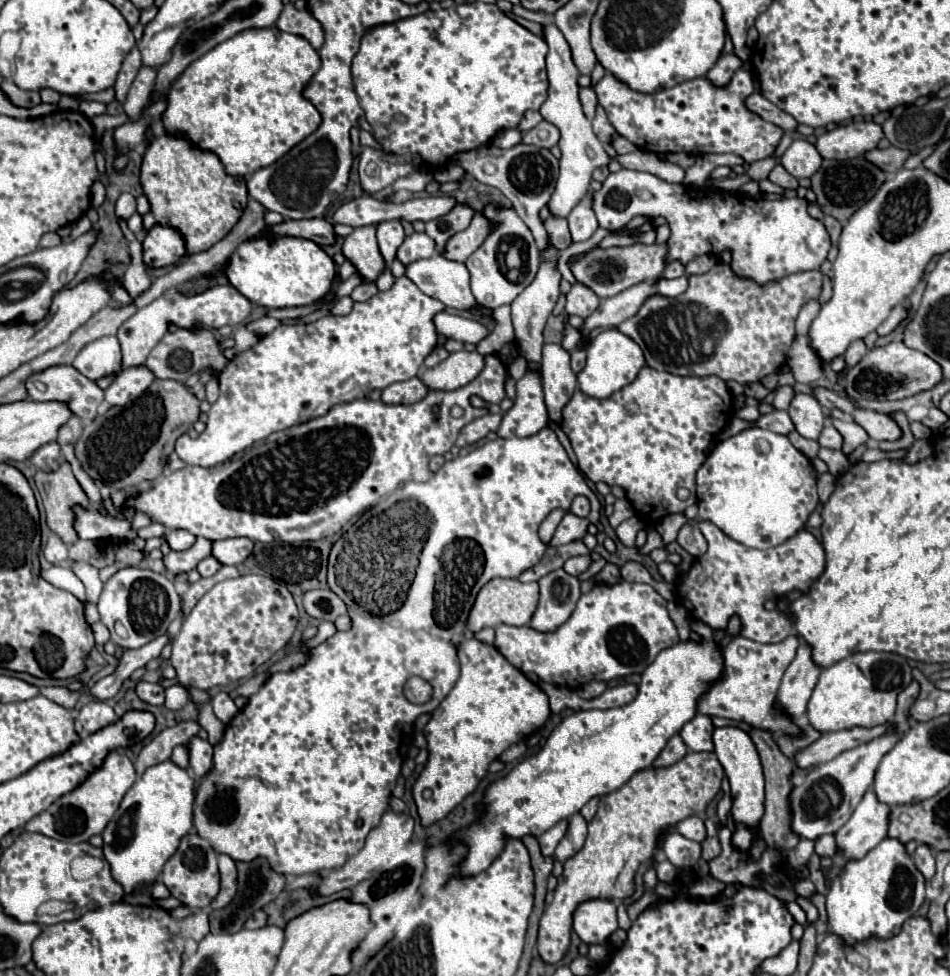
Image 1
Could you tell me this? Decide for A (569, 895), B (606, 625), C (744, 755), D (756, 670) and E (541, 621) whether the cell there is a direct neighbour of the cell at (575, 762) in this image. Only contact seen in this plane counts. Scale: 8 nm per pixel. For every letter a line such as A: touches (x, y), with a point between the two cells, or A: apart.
A: touches (626, 782)
B: touches (656, 655)
C: apart
D: touches (712, 682)
E: apart

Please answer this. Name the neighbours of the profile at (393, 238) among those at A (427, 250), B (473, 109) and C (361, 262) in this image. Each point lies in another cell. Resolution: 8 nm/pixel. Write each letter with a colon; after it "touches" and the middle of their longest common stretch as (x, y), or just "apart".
A: touches (399, 247)
B: apart
C: touches (378, 247)

